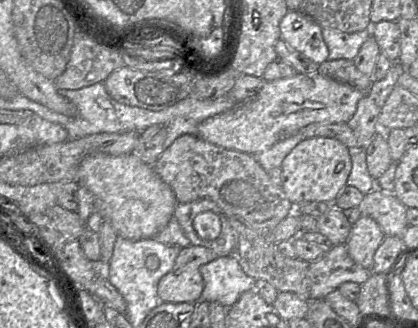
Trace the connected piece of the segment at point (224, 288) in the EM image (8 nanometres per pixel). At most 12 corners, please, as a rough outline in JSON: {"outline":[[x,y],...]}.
{"outline":[[236,255],[200,267],[201,300],[229,309],[255,290]]}

